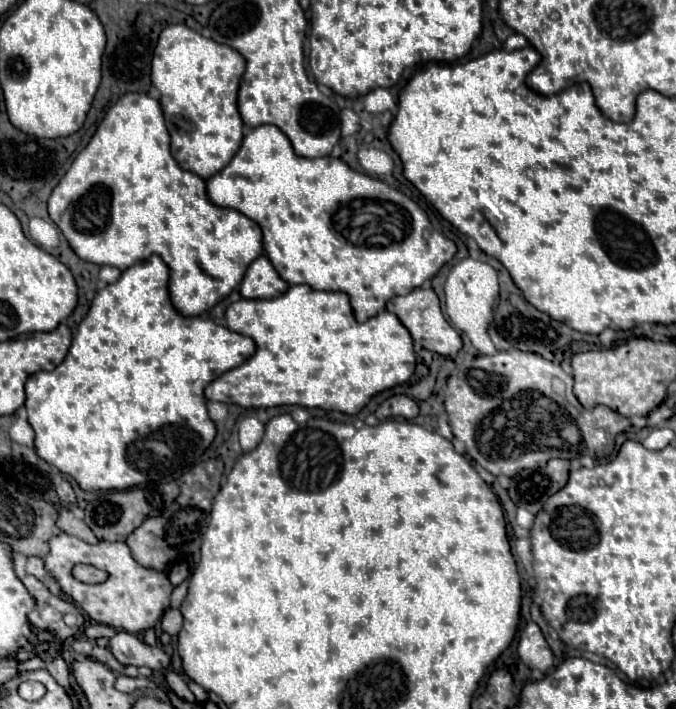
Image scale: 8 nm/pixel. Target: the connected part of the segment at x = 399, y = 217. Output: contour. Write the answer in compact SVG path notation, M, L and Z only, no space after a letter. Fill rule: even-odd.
M272 124L252 128L244 136L240 150L230 164L206 180L206 190L210 202L242 212L262 228L264 252L282 280L288 284L308 284L316 290L348 294L354 318L358 322L366 322L382 312L390 298L404 296L422 286L426 280L434 278L436 272L456 254L456 244L438 234L432 228L426 212L400 190L390 188L368 174L354 172L340 158L296 156L286 134ZM374 222L398 226L402 230L402 240L396 240L390 230L374 226Z

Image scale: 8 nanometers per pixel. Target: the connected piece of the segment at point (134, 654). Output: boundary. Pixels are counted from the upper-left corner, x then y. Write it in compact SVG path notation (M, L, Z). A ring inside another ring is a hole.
M120 630L112 638L108 638L108 648L120 664L148 666L150 670L168 668L168 664L170 664L170 658L164 650L146 646L134 634L128 634L124 630Z

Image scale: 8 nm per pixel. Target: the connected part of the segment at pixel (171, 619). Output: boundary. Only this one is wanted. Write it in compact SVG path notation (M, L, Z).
M168 608L166 614L162 616L162 622L160 622L160 628L172 636L176 636L182 628L182 614L180 610L174 610L174 608Z

